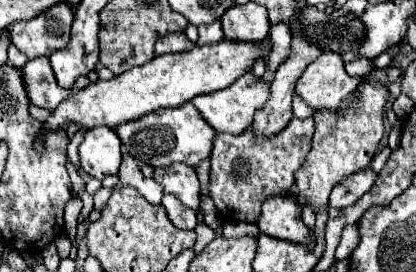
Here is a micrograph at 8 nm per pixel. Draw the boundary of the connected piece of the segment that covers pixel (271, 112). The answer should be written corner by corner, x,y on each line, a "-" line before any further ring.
293,38
291,56
277,68
271,82
271,98
263,110
257,110
253,120
253,132
259,138
271,138
277,130
283,130
291,120
291,94
299,74
313,62
321,50
303,38

